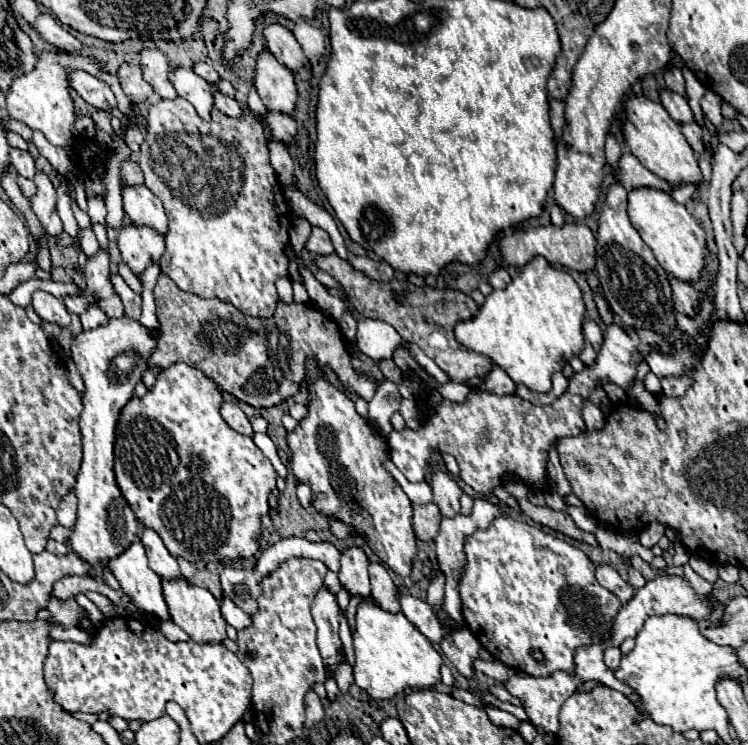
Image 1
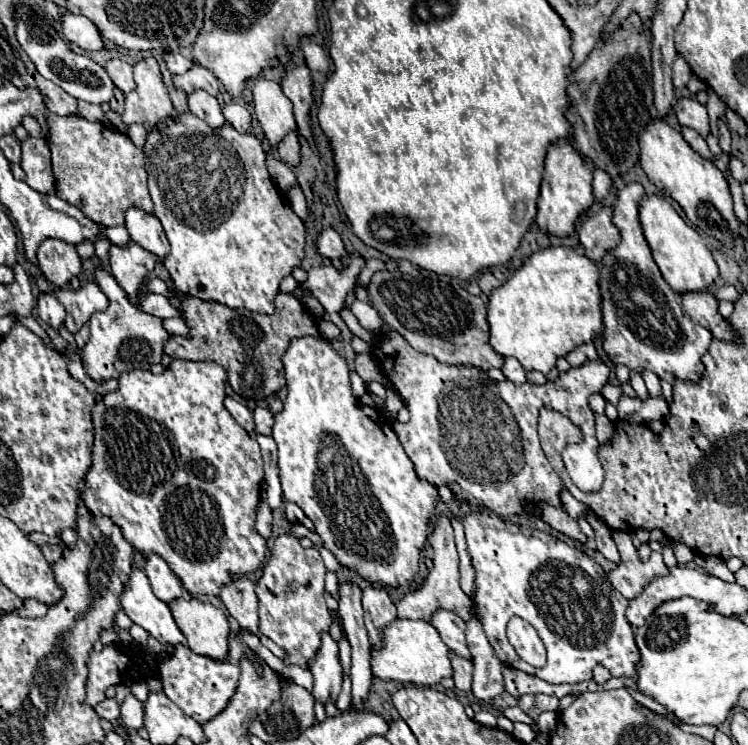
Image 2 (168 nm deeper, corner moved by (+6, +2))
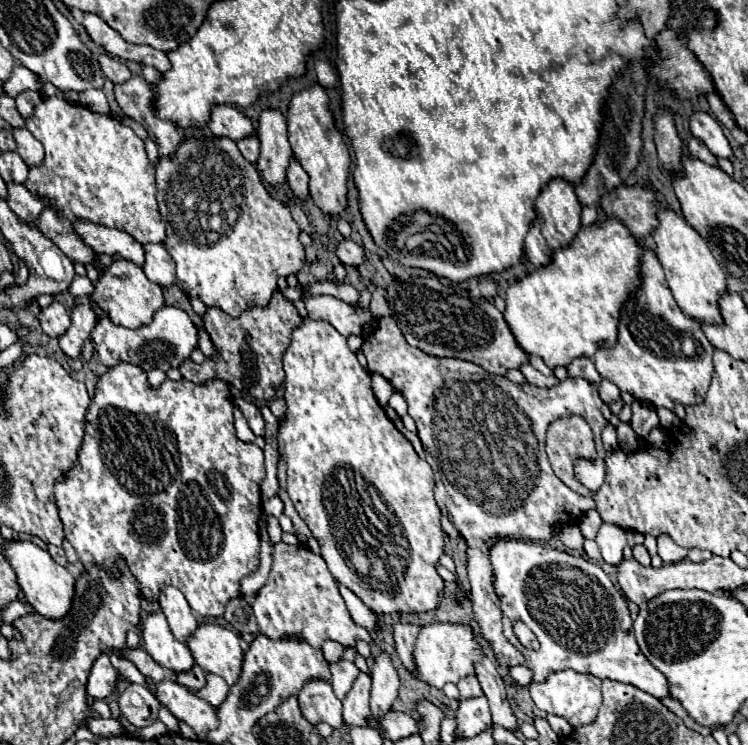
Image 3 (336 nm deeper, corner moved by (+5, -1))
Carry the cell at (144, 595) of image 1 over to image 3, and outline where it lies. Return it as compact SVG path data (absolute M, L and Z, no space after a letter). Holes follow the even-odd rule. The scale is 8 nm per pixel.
M160 608L152 610L152 612L144 618L144 622L142 622L142 640L144 640L144 648L150 652L150 656L152 656L158 664L162 664L166 670L170 670L170 672L182 672L182 670L188 670L188 668L194 666L194 658L192 658L188 646L186 646L184 642L180 642L180 640L172 634L172 630L168 628L168 622L166 622L166 618L164 618L164 614L162 614Z

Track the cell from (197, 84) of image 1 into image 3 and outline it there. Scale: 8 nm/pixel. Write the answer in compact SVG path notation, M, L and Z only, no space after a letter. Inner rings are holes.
M214 104L210 110L208 128L214 136L228 136L232 140L240 140L244 136L254 134L252 122L238 108L228 104Z

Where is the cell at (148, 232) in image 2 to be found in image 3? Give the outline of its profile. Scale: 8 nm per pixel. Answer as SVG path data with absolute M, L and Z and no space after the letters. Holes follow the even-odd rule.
M142 244L142 248L144 248L142 268L146 276L160 286L174 284L174 260L164 248L164 244Z

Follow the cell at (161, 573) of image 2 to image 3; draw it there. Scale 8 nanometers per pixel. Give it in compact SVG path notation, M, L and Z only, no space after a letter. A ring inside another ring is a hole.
M166 586L160 590L158 604L160 604L170 628L172 628L172 634L178 640L186 642L186 636L190 636L196 630L198 620L192 614L192 608L188 606L184 594L174 586Z

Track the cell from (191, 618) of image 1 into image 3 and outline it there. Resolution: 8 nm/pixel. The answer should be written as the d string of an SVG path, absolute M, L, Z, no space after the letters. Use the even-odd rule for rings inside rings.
M198 624L186 644L204 672L222 676L230 686L240 678L242 648L240 638L220 624Z

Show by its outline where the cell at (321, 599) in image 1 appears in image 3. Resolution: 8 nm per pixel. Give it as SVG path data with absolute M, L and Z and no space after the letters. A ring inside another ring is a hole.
M314 678L306 682L298 700L304 718L310 724L328 722L330 726L338 726L338 728L342 726L342 702L334 694L332 684L328 680Z

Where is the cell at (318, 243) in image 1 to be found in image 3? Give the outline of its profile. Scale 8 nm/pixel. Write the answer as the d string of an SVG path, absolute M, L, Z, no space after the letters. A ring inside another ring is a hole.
M342 240L342 242L336 246L336 256L338 256L338 260L340 260L344 266L360 266L360 264L366 260L362 246L358 246L358 244L352 242L352 240Z

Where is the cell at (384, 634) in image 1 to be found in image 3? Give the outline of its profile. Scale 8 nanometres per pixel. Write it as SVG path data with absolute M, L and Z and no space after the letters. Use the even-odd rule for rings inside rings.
M426 624L422 626L416 646L414 646L414 674L418 680L442 688L446 682L458 682L460 678L474 674L474 662L480 660L482 650L474 638L474 630L470 626L456 626L456 624Z

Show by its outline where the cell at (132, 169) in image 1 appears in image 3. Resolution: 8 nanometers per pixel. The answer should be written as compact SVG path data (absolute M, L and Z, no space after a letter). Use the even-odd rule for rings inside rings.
M56 96L54 98L42 98L42 102L34 108L34 116L30 120L26 120L26 128L34 134L36 140L42 142L42 146L46 150L46 158L40 166L30 168L28 180L24 184L28 186L28 190L38 192L40 196L46 196L52 202L56 202L56 206L62 210L62 214L54 214L52 210L42 212L36 226L72 262L82 262L82 264L96 262L96 266L98 266L96 253L92 252L92 249L88 248L70 230L70 222L74 218L84 218L84 220L90 220L94 224L126 230L130 236L134 236L136 240L142 240L142 242L164 242L164 238L166 238L164 236L164 222L162 222L162 216L160 216L158 204L156 204L154 164L148 160L148 156L144 152L144 142L130 128L122 126L112 116L96 114L96 112L92 112L80 104L68 104L66 100L60 100Z

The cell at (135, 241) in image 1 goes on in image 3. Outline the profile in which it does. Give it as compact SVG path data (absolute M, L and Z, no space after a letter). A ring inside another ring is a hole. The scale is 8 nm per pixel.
M120 254L112 256L112 266L98 280L92 298L98 302L100 308L108 312L108 316L112 316L112 320L116 320L116 324L122 324L126 328L138 328L148 324L152 320L152 314L164 306L162 288L150 282L138 264L122 258Z

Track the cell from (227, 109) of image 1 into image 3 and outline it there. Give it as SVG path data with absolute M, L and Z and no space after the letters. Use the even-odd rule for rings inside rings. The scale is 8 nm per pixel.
M246 136L246 138L242 138L240 142L238 142L238 148L240 148L240 152L242 152L242 156L246 158L246 160L250 160L252 164L256 164L256 160L258 160L258 152L260 152L260 140L258 140L258 136Z

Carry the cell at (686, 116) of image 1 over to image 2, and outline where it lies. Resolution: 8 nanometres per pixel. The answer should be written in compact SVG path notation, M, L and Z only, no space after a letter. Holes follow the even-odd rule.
M679 99L673 109L681 125L695 129L701 137L709 135L709 115L705 105L695 99Z

